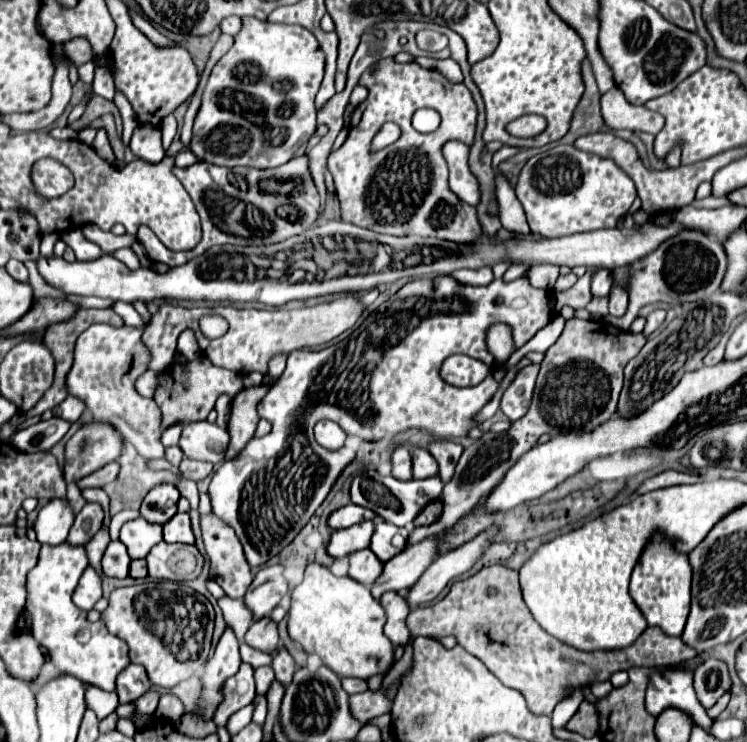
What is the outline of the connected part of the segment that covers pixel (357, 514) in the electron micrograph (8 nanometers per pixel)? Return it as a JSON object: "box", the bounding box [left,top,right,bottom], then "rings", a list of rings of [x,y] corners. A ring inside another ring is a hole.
{"box":[328,504,376,530],"rings":[[[346,504],[338,510],[334,510],[330,516],[328,516],[328,528],[332,530],[338,530],[338,528],[348,528],[356,522],[362,522],[362,520],[374,520],[376,514],[372,514],[372,510],[368,508],[362,508],[362,506],[356,506],[356,504]]]}

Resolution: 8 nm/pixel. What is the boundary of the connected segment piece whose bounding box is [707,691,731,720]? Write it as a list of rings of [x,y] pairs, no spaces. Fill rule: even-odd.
[[[728,691],[726,694],[724,694],[718,701],[717,703],[712,706],[710,709],[707,709],[707,714],[708,716],[712,719],[715,720],[720,716],[720,714],[725,710],[725,708],[728,705],[728,702],[730,701],[731,698],[731,691]]]

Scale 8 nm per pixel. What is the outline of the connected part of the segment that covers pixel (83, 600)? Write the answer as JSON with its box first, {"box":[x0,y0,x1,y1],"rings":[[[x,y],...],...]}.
{"box":[74,566,102,610],"rings":[[[88,566],[74,590],[74,604],[82,610],[92,610],[94,604],[102,598],[102,580],[100,576],[94,572],[92,566]]]}

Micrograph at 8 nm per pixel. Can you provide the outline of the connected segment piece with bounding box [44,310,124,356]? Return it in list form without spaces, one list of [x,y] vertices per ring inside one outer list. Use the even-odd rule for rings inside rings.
[[[78,310],[78,314],[68,320],[46,328],[44,344],[52,350],[54,356],[74,356],[76,338],[92,324],[110,324],[110,326],[124,326],[122,318],[114,310]]]

